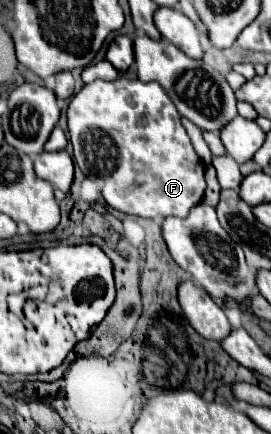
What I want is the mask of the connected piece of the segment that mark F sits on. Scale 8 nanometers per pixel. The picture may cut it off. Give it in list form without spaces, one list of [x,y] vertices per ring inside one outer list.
[[[125,76],[113,82],[95,80],[73,96],[67,118],[73,160],[85,176],[101,186],[111,208],[143,218],[185,218],[201,202],[203,162],[181,126],[175,104],[157,82],[143,84]]]

